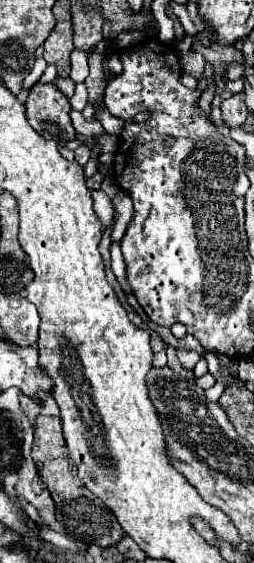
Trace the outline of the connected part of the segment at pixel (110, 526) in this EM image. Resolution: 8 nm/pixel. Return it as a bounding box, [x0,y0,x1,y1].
[32,415,124,547]

